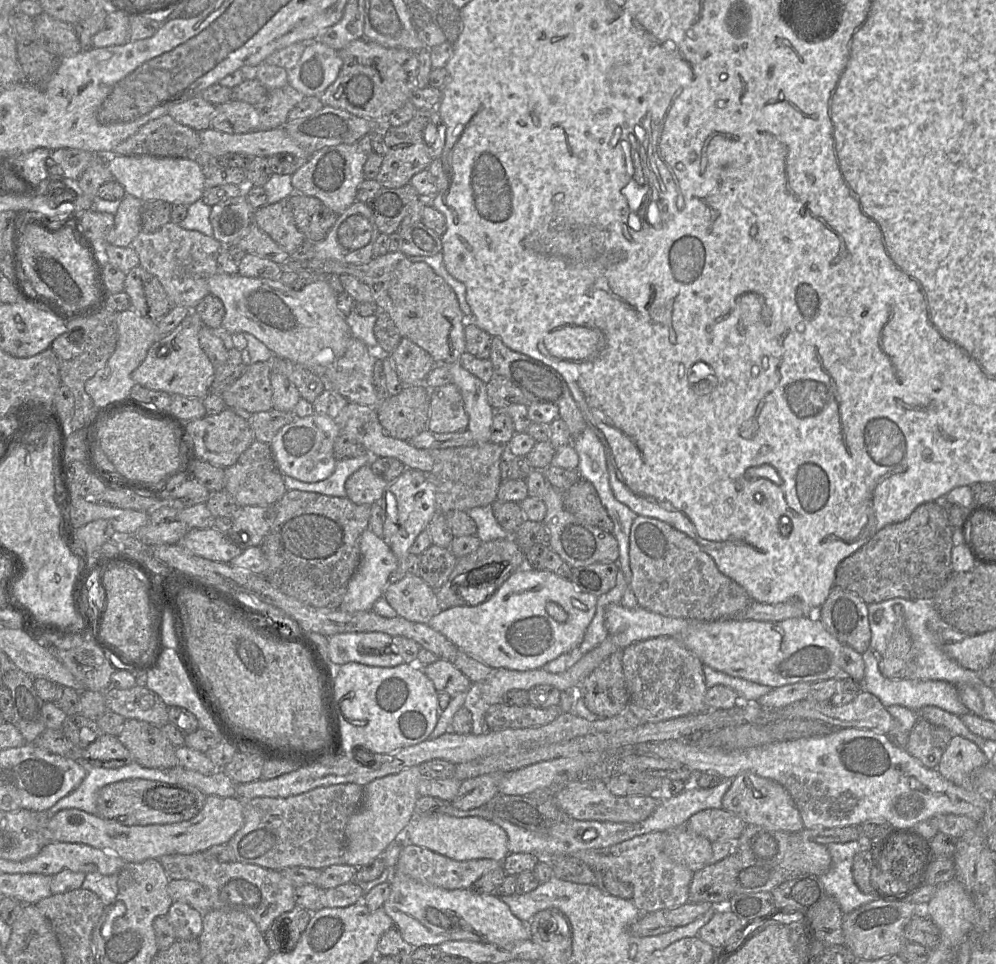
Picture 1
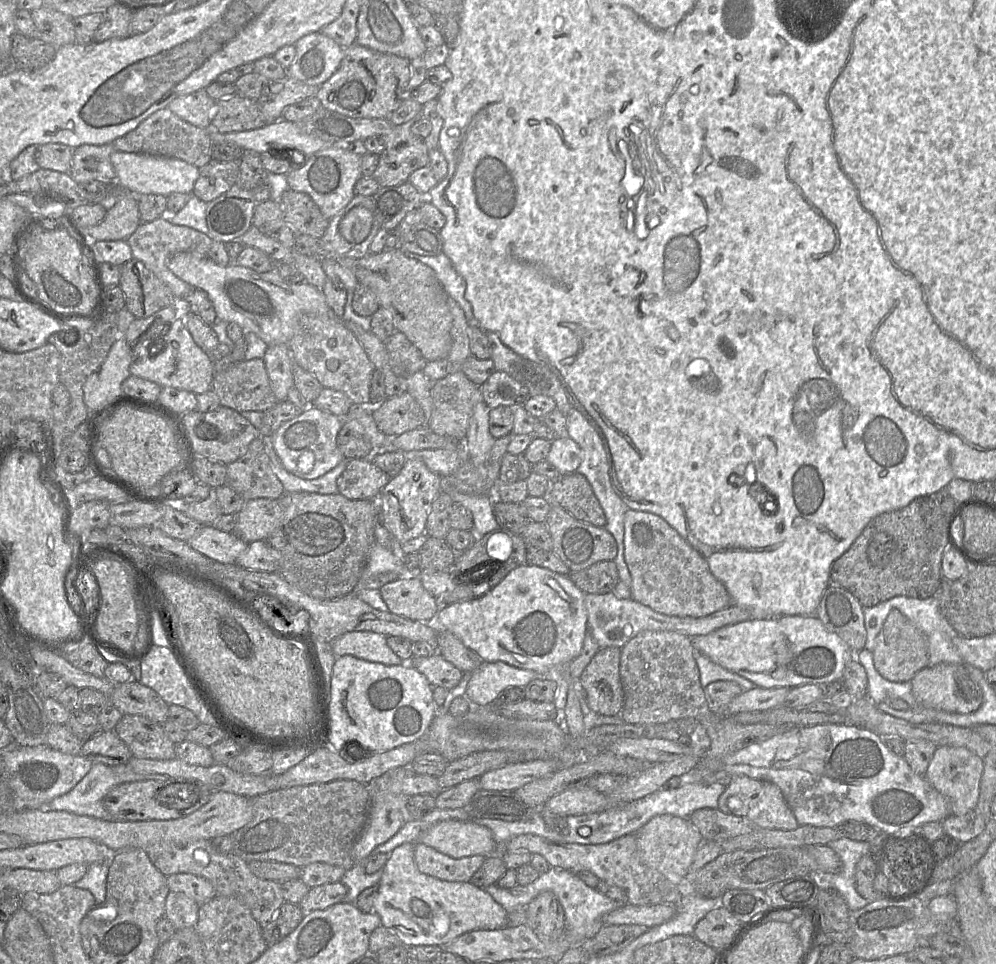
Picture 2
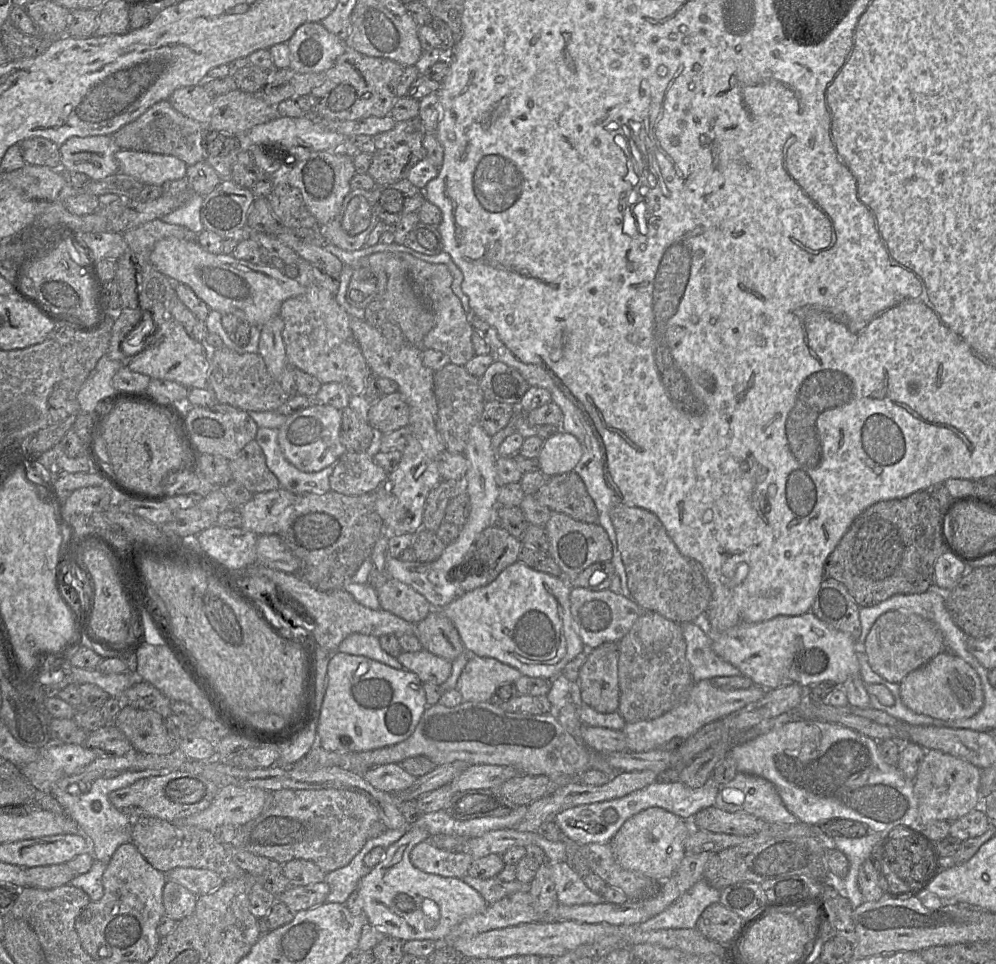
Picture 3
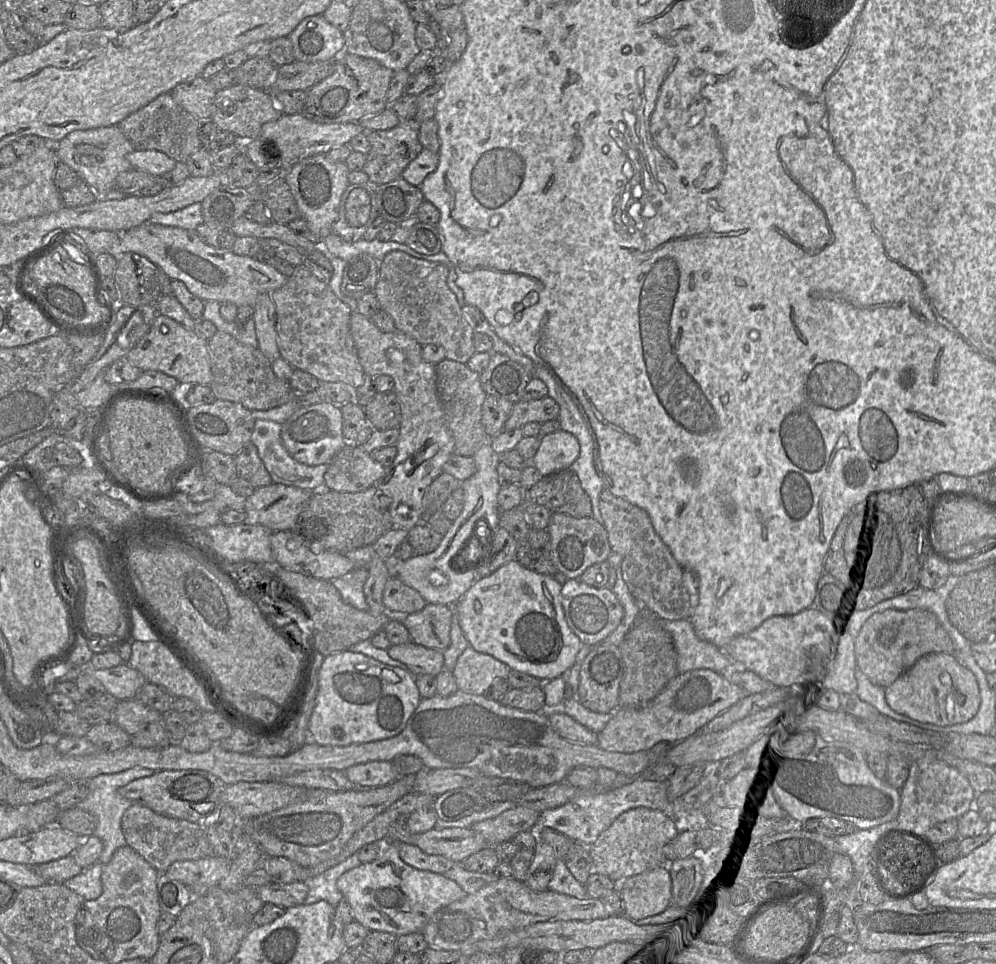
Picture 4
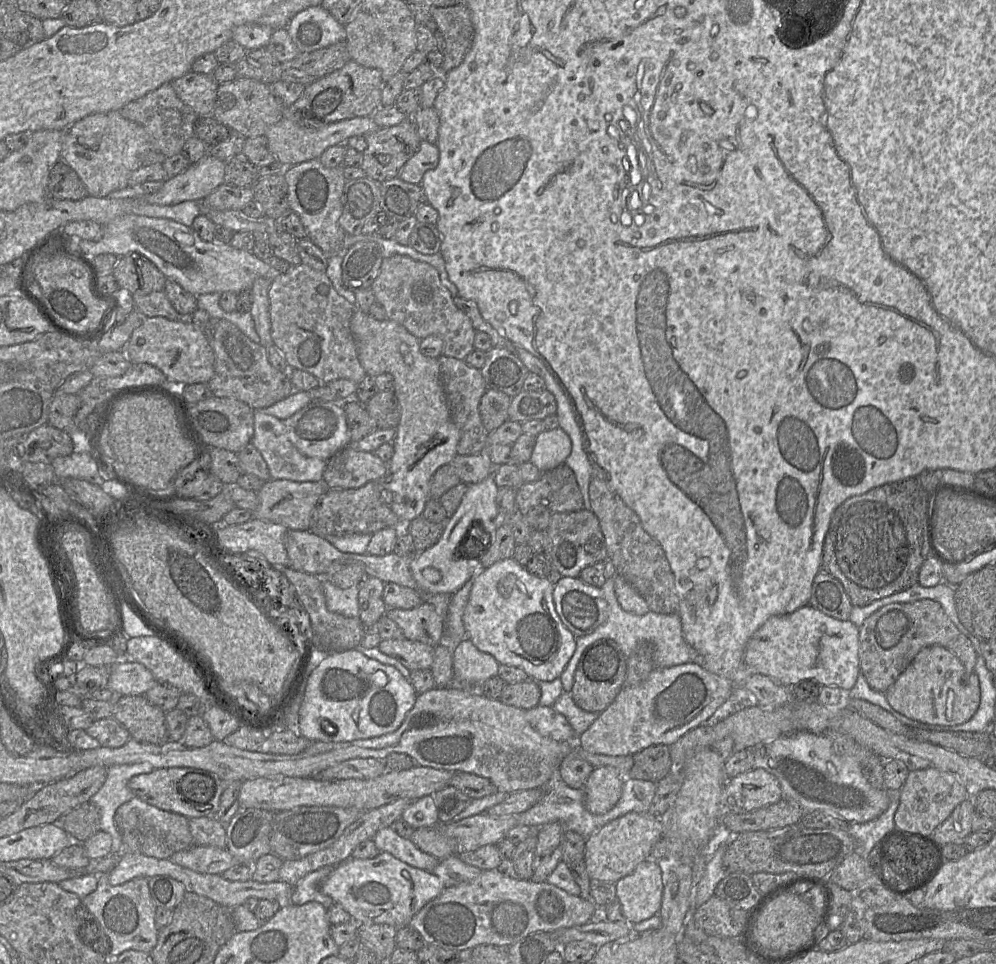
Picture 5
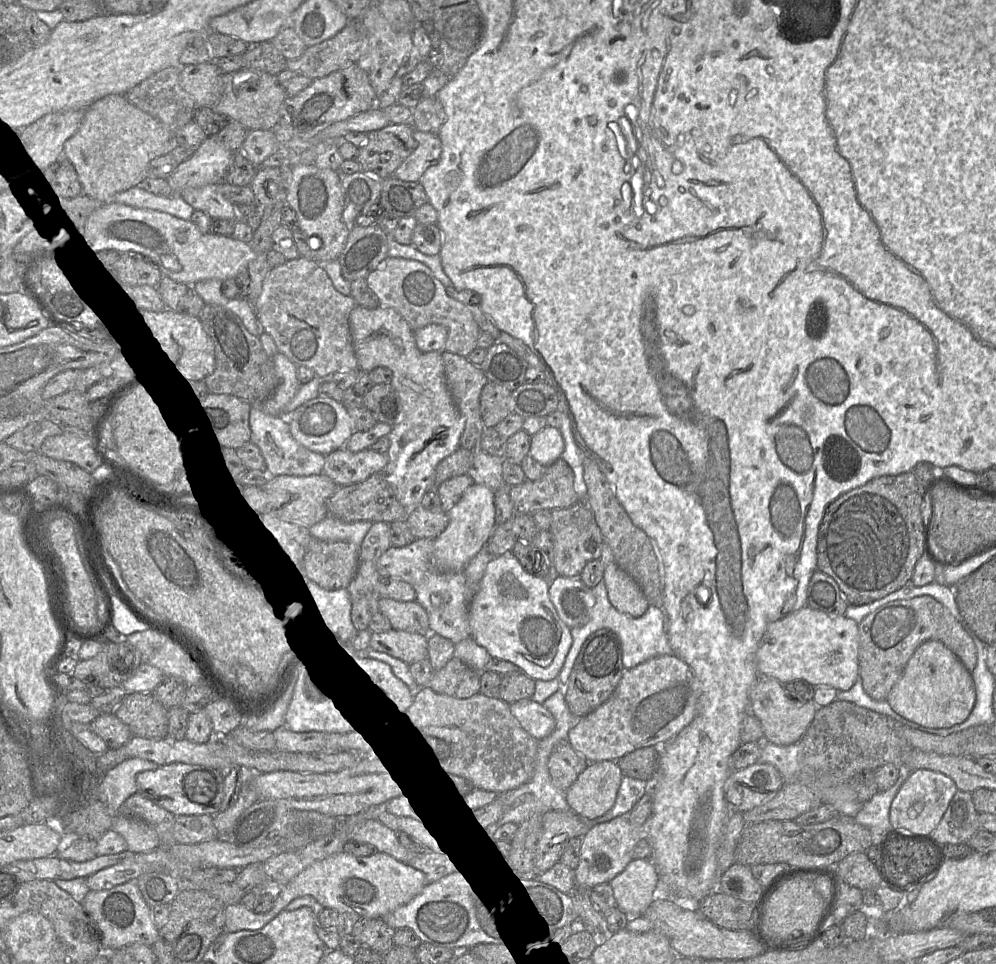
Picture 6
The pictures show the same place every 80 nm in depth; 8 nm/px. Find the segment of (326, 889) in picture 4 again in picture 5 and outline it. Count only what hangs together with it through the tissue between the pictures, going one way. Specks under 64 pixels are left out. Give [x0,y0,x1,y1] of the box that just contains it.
[290,866,335,909]

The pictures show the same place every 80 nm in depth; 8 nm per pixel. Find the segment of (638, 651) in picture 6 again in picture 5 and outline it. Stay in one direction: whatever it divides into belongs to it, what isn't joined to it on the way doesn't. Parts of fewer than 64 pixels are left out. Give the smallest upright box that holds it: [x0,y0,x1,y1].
[559,578,698,693]

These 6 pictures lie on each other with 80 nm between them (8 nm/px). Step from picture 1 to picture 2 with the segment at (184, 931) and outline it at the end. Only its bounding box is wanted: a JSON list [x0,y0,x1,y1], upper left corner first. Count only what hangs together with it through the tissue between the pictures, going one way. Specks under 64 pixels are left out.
[165,891,199,930]

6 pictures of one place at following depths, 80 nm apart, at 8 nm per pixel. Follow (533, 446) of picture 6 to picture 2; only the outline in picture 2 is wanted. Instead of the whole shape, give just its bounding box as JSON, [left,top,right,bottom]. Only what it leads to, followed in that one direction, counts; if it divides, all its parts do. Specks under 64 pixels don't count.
[546,436,581,475]

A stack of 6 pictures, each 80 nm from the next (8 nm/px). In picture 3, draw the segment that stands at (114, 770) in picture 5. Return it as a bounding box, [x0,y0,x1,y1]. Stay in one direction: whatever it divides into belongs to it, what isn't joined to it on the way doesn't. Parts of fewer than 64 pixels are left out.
[50,769,173,864]

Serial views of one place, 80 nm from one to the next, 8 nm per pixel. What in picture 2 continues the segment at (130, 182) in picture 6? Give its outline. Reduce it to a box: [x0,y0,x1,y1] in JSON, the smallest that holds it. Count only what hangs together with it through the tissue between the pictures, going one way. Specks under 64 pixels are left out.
[69,144,117,184]

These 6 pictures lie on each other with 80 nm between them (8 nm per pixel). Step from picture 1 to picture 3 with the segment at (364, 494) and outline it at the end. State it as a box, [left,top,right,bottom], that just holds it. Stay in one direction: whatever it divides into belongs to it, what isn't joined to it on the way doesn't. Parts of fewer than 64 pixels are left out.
[329,451,388,496]

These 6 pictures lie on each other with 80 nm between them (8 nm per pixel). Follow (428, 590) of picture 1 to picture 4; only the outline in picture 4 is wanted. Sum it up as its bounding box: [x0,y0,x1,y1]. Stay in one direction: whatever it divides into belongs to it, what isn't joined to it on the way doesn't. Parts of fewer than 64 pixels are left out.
[383,577,427,622]

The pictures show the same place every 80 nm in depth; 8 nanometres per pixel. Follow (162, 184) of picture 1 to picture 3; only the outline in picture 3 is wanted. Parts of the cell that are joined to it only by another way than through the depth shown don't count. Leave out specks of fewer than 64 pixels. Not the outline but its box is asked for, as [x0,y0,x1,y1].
[115,149,188,185]

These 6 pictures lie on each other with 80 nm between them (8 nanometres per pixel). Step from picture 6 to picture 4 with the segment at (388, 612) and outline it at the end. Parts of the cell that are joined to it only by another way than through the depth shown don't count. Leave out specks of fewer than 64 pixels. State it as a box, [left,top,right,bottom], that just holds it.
[402,604,453,652]

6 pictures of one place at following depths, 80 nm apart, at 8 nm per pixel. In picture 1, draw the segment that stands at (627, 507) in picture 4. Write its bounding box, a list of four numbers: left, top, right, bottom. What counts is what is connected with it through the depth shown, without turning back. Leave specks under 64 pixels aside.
[629,516,753,621]

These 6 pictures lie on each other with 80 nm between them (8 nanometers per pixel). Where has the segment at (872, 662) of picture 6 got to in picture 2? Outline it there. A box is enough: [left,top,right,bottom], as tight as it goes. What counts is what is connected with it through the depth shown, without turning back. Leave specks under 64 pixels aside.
[872,609,928,682]

